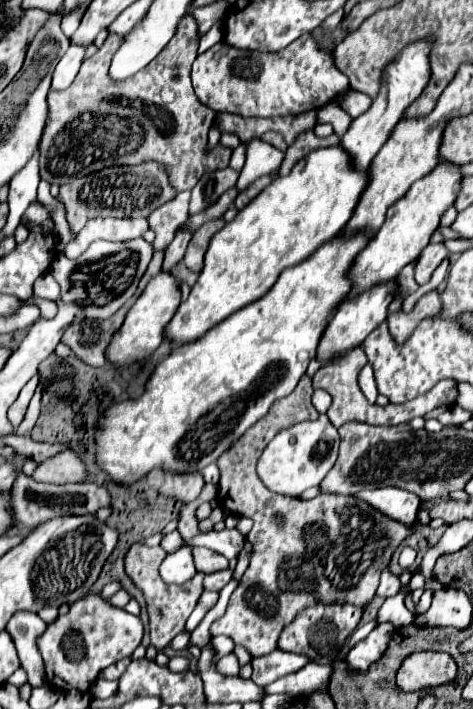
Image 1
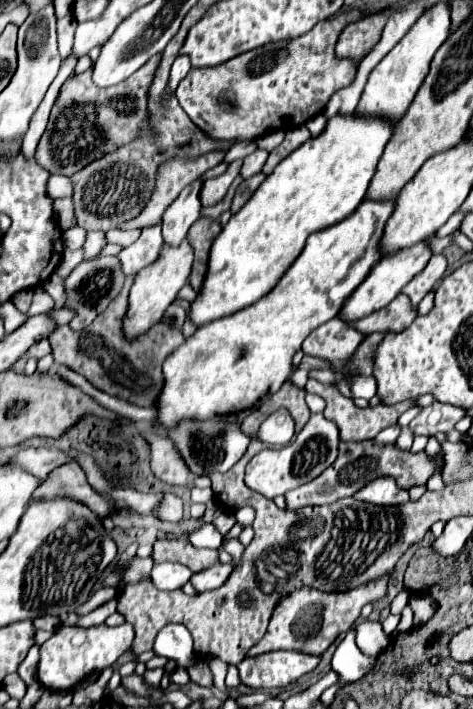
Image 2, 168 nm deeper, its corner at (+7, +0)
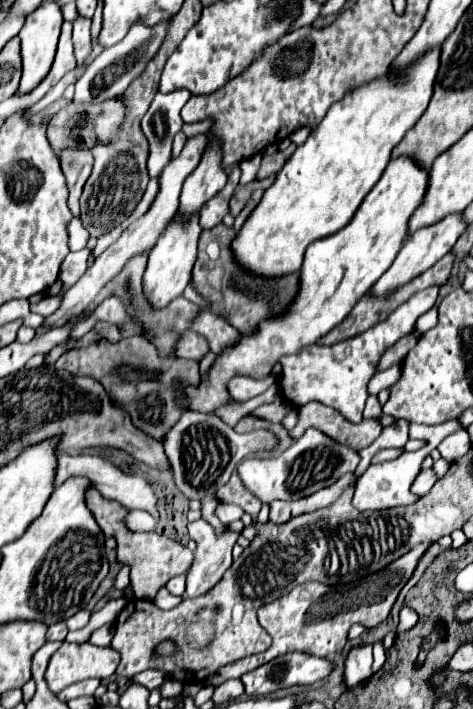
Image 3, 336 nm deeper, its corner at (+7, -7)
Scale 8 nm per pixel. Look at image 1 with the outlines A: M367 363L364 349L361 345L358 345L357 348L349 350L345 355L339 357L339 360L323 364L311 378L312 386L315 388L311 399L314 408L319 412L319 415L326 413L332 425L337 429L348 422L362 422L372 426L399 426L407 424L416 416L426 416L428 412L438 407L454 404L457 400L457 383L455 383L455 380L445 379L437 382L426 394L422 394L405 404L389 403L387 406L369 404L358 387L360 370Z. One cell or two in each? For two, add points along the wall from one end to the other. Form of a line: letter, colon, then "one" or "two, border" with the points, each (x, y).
A: two, border (315, 389), (323, 389), (332, 399), (328, 409), (324, 412)

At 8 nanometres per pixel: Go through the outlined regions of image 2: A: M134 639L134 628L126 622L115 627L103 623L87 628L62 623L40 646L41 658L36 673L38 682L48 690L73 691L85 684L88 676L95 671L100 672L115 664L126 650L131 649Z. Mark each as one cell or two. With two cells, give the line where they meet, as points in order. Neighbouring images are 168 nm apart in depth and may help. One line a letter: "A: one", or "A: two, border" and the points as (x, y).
A: one

